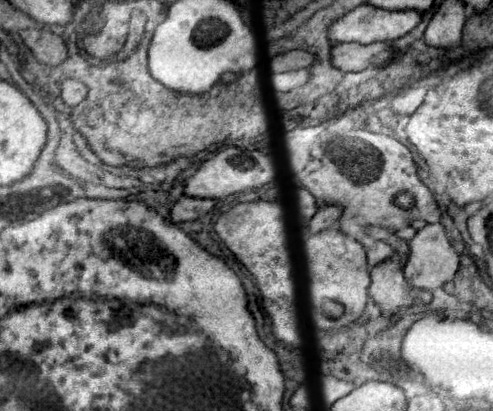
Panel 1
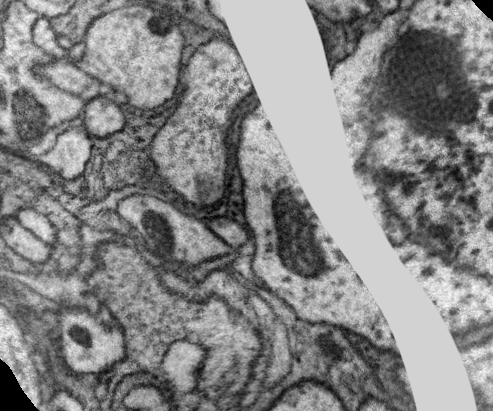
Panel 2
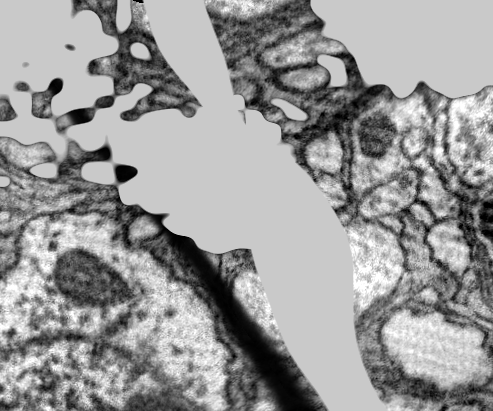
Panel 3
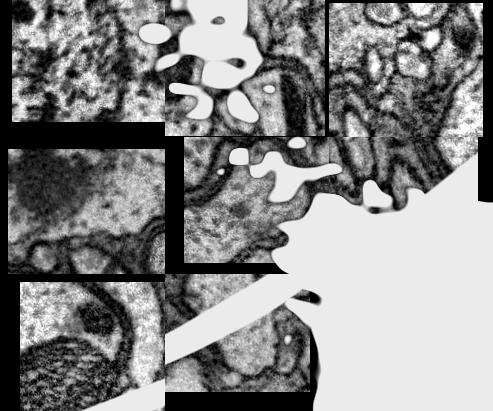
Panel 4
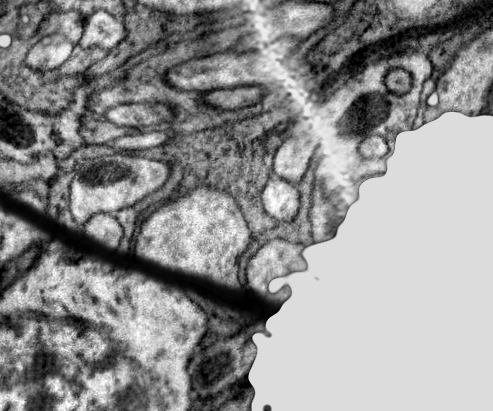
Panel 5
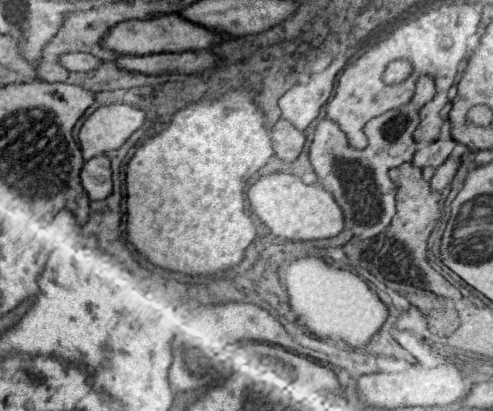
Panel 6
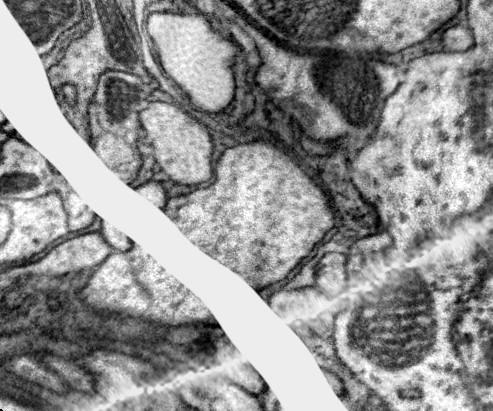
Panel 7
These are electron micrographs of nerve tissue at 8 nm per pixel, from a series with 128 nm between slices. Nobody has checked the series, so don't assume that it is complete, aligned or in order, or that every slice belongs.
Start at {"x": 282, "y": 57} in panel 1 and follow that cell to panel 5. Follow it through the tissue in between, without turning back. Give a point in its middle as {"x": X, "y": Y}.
{"x": 154, "y": 114}

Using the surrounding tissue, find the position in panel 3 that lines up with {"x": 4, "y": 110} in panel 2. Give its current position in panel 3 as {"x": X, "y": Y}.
{"x": 396, "y": 135}

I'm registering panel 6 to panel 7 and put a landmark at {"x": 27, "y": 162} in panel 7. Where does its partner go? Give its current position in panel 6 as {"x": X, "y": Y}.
{"x": 398, "y": 139}

